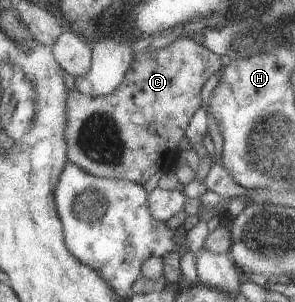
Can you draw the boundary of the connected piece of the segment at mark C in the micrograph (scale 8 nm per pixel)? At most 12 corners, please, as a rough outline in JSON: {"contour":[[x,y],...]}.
{"contour":[[177,37],[117,88],[67,90],[67,161],[165,171],[219,56]]}

